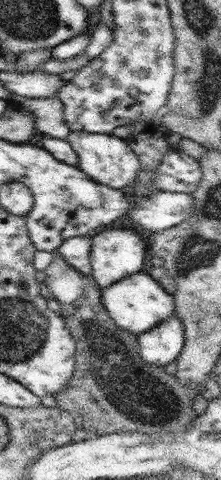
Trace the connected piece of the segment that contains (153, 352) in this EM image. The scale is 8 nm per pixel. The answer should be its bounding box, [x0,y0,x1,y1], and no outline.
[137,313,184,366]

